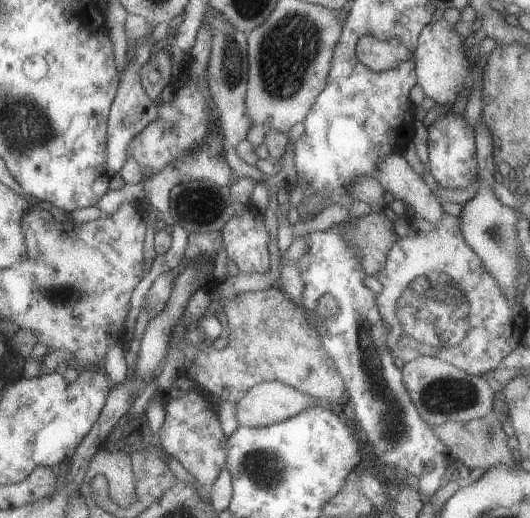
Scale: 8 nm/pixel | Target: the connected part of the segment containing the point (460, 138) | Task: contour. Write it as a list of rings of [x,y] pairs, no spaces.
[[[447,111],[426,128],[428,133],[426,148],[428,151],[427,169],[434,180],[442,188],[452,190],[464,190],[471,185],[478,171],[476,167],[476,147],[474,146],[474,129],[465,125],[463,113],[461,115],[450,115]]]

